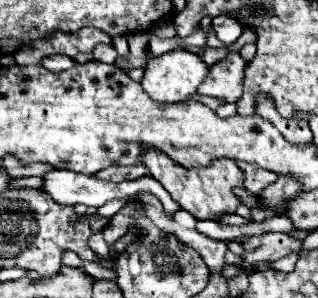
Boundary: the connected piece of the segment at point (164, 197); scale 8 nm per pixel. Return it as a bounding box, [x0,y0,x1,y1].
[43,170,179,214]

